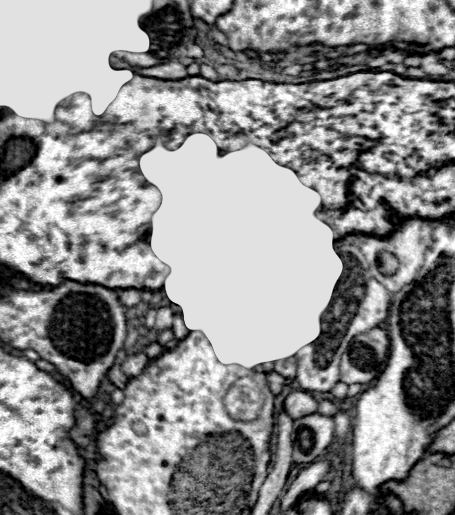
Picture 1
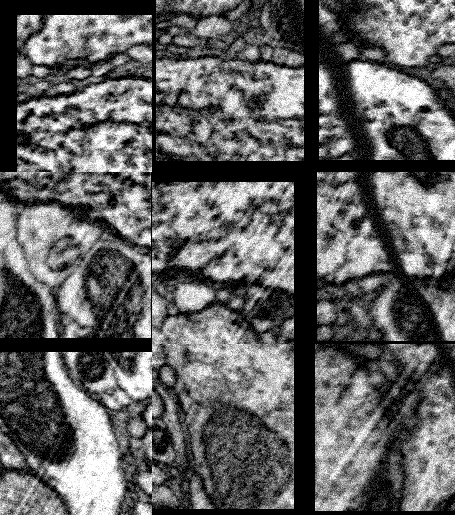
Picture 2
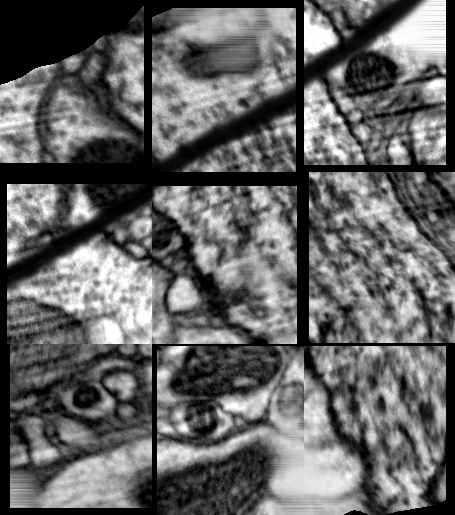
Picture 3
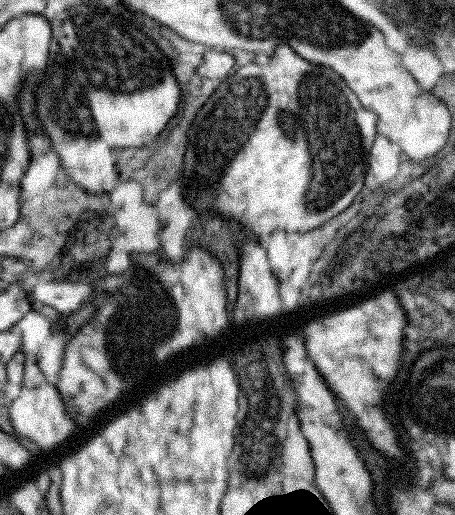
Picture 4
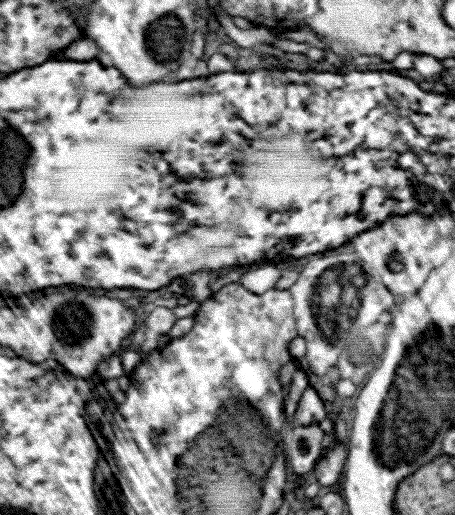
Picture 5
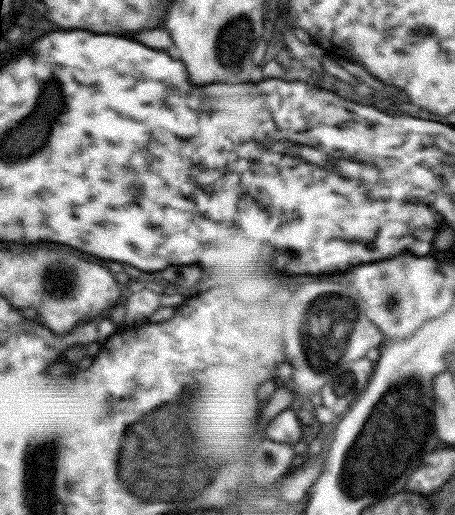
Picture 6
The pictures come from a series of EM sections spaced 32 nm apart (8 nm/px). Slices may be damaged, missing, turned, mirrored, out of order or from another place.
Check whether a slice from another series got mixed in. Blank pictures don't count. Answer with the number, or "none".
4

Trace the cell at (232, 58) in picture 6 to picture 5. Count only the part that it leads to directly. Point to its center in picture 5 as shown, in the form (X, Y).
(142, 17)

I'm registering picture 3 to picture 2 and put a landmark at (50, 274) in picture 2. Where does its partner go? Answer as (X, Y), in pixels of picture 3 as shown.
(279, 417)

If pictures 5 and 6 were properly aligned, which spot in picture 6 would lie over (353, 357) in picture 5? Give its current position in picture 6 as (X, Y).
(337, 389)

